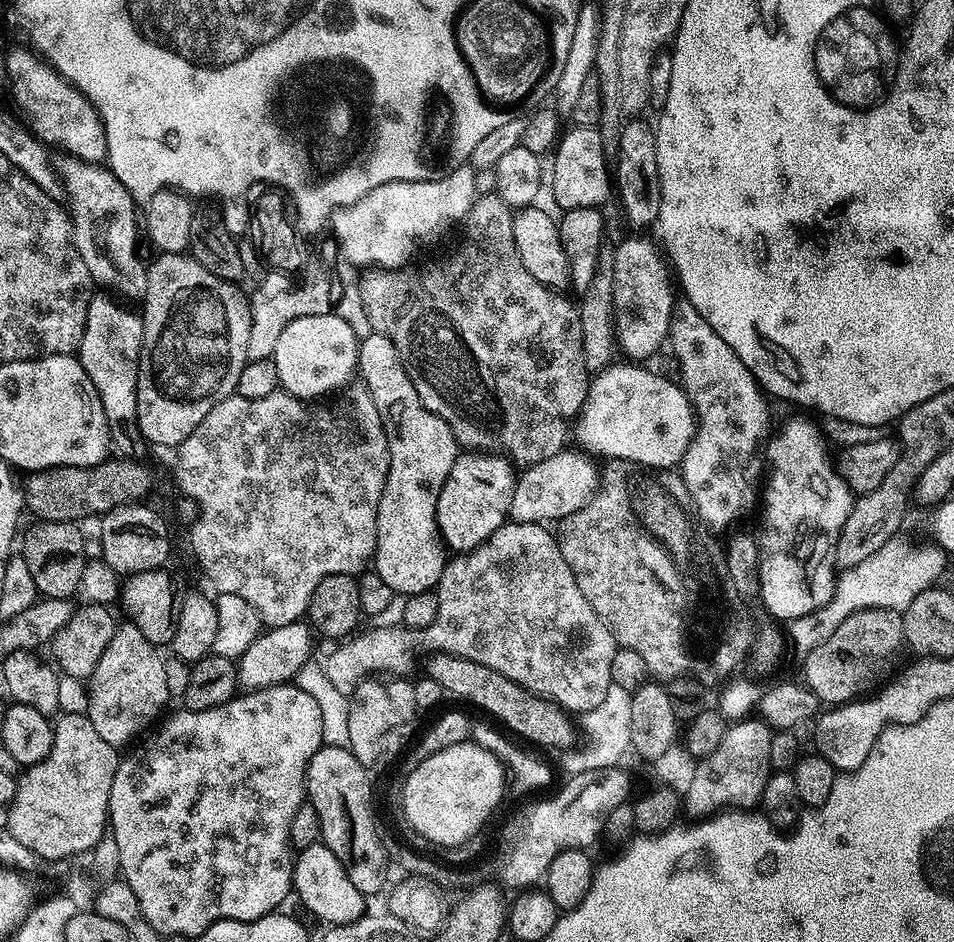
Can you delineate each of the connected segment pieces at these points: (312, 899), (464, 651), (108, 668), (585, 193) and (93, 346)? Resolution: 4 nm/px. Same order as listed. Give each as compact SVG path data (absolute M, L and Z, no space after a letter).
M322 842L299 849L294 860L292 882L295 895L300 895L301 902L318 919L325 920L325 925L349 924L365 915L365 896L354 890L354 882L350 882L342 862L338 862L336 855Z
M506 522L498 530L494 530L494 534L490 534L490 538L486 538L486 542L482 542L473 552L453 555L445 563L444 573L440 576L440 581L436 583L434 589L436 610L434 609L432 621L425 624L420 632L420 644L424 648L429 648L427 651L432 654L461 656L467 660L478 662L482 666L490 666L490 670L510 678L513 684L521 684L523 688L535 692L537 696L555 702L565 712L583 714L594 710L594 706L598 706L598 702L602 702L602 698L605 697L606 690L612 683L611 662L614 661L618 645L611 630L600 621L598 614L590 606L590 602L586 602L582 590L578 590L578 582L574 582L574 574L570 570L570 566L566 566L563 555L559 553L559 546L547 530L548 528L543 523Z
M131 622L121 623L87 681L86 715L94 730L112 747L120 748L136 734L141 735L171 699L166 690L165 659L158 652Z
M572 126L563 133L562 139L554 149L552 160L552 196L560 210L578 210L579 208L603 209L604 203L614 196L614 180L610 175L610 156L604 150L599 127L581 128Z
M108 294L93 295L88 314L86 326L82 334L82 342L78 349L80 365L86 370L90 382L94 382L94 390L98 390L98 398L102 398L102 410L106 410L106 422L108 423L108 434L111 443L117 453L127 454L132 458L143 457L146 441L140 432L136 411L138 410L138 370L140 369L140 352L144 348L144 322L139 315L130 312L119 299Z

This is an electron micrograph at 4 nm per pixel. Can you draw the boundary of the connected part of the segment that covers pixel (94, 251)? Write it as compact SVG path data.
M64 154L61 157L58 172L60 183L64 185L66 207L72 218L72 241L78 254L82 254L82 262L86 262L86 270L90 270L93 285L100 287L101 284L104 287L101 289L125 301L143 301L148 269L136 253L138 207L111 168L103 163L79 160L77 156Z

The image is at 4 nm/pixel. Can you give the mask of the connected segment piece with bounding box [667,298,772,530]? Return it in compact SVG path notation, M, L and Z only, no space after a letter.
M680 298L675 301L672 310L672 321L668 327L667 343L672 344L672 352L676 355L676 360L680 363L679 383L682 385L685 395L688 396L689 403L692 404L692 410L696 420L696 428L702 428L702 432L696 432L692 438L698 438L694 441L694 448L688 448L686 454L690 458L684 458L686 462L686 475L683 476L688 491L688 499L695 505L700 505L701 512L718 530L724 530L724 527L732 524L735 520L740 520L752 507L757 507L758 497L762 492L762 477L766 472L766 445L770 439L768 427L772 424L772 416L768 413L769 401L762 391L755 378L746 370L746 366L714 334L714 330L698 314L698 310L687 298Z

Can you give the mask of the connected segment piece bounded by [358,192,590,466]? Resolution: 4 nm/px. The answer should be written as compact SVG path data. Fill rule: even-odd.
M495 192L488 193L485 196L477 196L476 200L472 203L472 208L468 211L468 215L464 217L462 221L462 229L464 228L464 241L457 246L456 252L449 254L445 260L436 260L433 264L428 264L425 268L412 268L413 266L405 266L403 268L377 268L373 267L371 270L365 271L368 272L365 274L361 280L358 280L358 287L361 294L362 306L365 307L366 317L369 318L369 322L372 323L372 330L378 334L382 334L386 338L390 338L390 342L394 342L394 350L398 350L400 355L400 361L404 364L404 369L406 374L410 378L410 382L414 382L414 390L418 390L418 398L426 406L426 410L430 410L434 414L438 414L444 420L447 420L449 424L453 426L459 426L460 423L469 424L472 428L492 428L495 424L504 424L508 420L508 411L512 408L512 416L516 419L516 428L520 432L500 432L496 436L496 444L503 450L513 461L514 459L520 463L520 466L529 466L531 464L536 464L542 462L543 459L550 458L551 455L556 455L559 452L565 451L566 445L564 444L567 440L570 440L570 425L579 417L581 408L584 407L584 399L588 393L588 386L590 383L590 373L586 362L584 361L584 351L582 350L582 322L580 321L580 309L575 303L572 304L567 300L566 297L562 296L559 291L548 288L546 285L543 285L542 282L538 282L534 278L533 274L530 274L530 271L526 270L523 265L523 259L519 256L518 246L515 245L514 240L514 230L512 229L512 220L513 220L513 209L508 207L508 203L501 198L501 196L496 195Z

